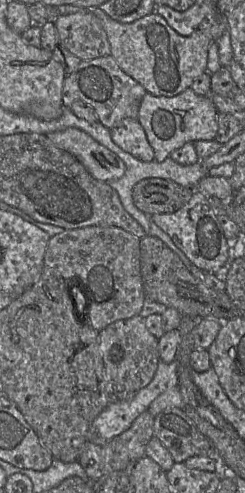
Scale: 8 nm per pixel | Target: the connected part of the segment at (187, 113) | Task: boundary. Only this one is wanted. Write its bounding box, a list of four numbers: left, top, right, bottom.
[137,87,218,162]

